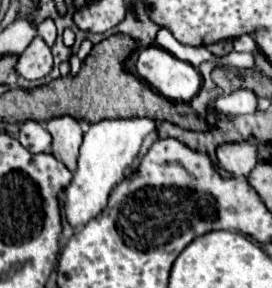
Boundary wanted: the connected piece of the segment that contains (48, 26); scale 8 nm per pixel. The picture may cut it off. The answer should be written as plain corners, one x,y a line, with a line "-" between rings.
44,20
44,22
36,28
36,34
40,34
40,36
44,38
44,42
46,42
48,46
52,46
54,40
56,40
56,26
54,26
54,22
52,22
52,20

